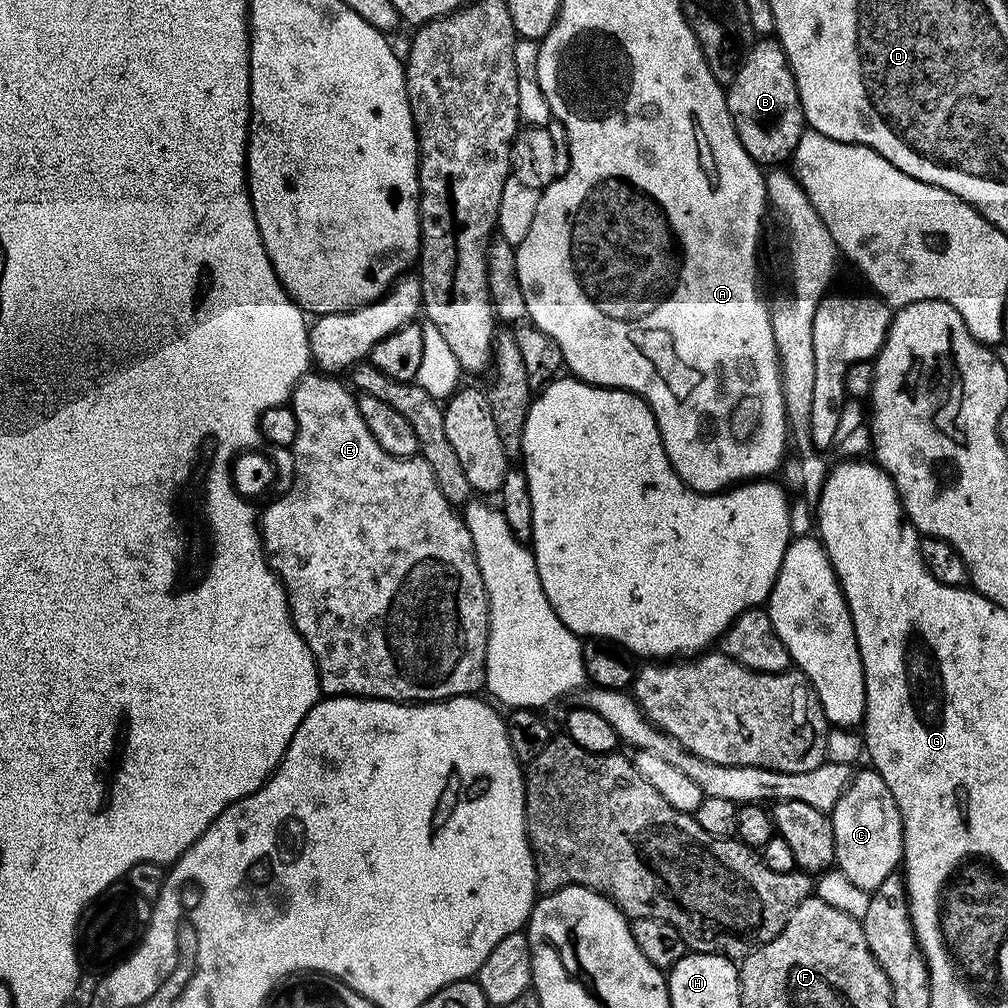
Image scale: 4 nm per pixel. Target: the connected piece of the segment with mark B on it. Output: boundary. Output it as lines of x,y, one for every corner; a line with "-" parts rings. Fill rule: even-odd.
760,38
749,47
732,83
727,85
726,95
734,130
746,154
761,166
780,166
791,161
806,125
798,86
779,40

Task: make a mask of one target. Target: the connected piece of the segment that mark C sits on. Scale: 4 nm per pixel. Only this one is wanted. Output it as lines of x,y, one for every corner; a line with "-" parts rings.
875,770
857,771
852,783
832,807
831,817
836,843
835,867
855,886
875,890
901,867
904,858
904,827
890,794
890,786

